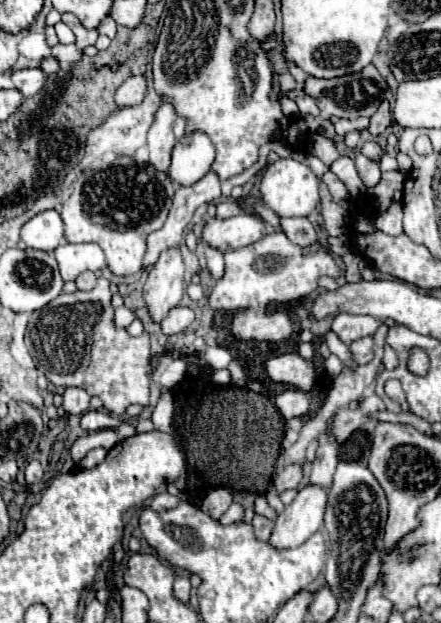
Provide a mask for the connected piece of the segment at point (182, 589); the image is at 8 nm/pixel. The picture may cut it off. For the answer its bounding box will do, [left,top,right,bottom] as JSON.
[175,576,191,602]

